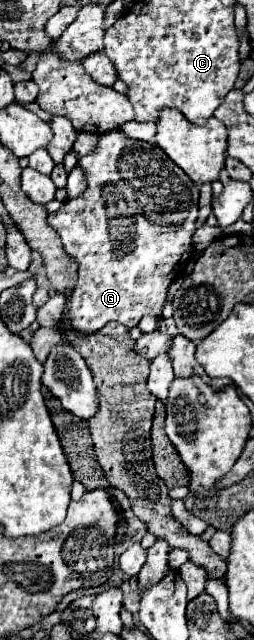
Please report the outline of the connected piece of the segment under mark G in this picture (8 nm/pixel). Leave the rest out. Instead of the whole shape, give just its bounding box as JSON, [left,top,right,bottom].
[48,129,198,335]

